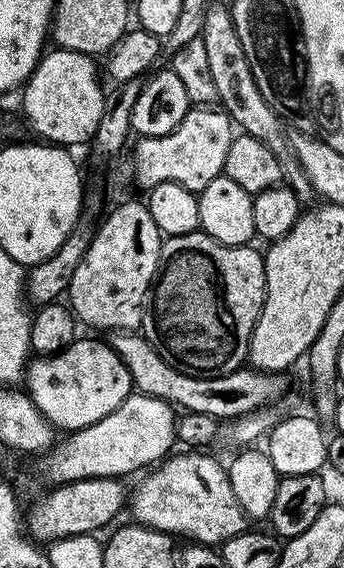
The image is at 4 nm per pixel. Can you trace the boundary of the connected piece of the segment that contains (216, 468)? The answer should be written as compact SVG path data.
M203 451L183 452L187 453L176 452L174 455L168 456L162 464L152 468L146 474L148 477L136 489L130 490L129 513L131 509L132 515L135 516L132 518L140 525L161 531L172 538L187 537L183 539L196 545L212 547L222 546L223 542L248 532L249 518L246 511L241 507L241 503L237 503L237 495L233 495L233 483L229 479L224 462L222 465L221 462L206 457L203 454L206 452Z

